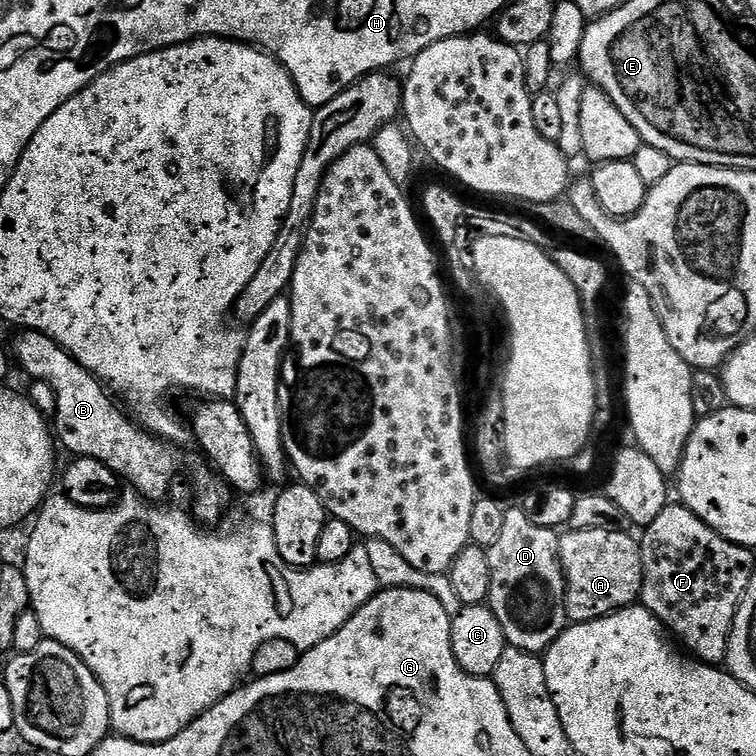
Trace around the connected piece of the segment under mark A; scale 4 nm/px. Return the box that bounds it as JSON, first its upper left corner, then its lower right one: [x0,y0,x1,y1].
[560,530,644,624]

